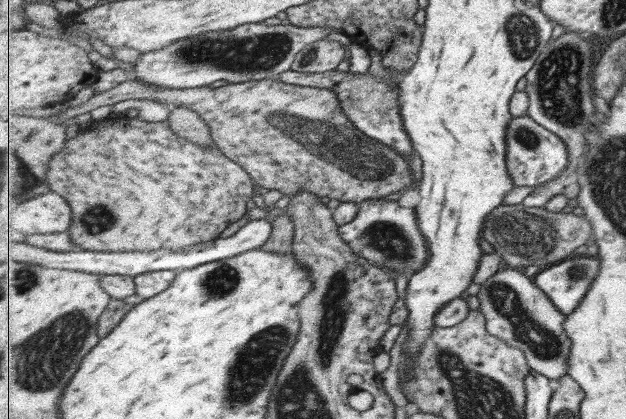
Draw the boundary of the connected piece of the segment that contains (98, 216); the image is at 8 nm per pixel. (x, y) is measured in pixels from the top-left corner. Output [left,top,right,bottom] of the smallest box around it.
[48,117,261,252]

